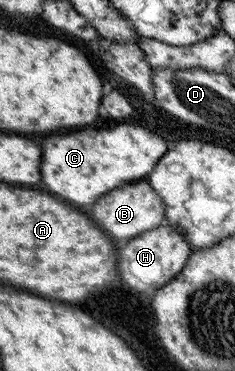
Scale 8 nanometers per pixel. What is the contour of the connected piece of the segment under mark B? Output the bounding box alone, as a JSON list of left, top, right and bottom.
[92,180,164,241]

